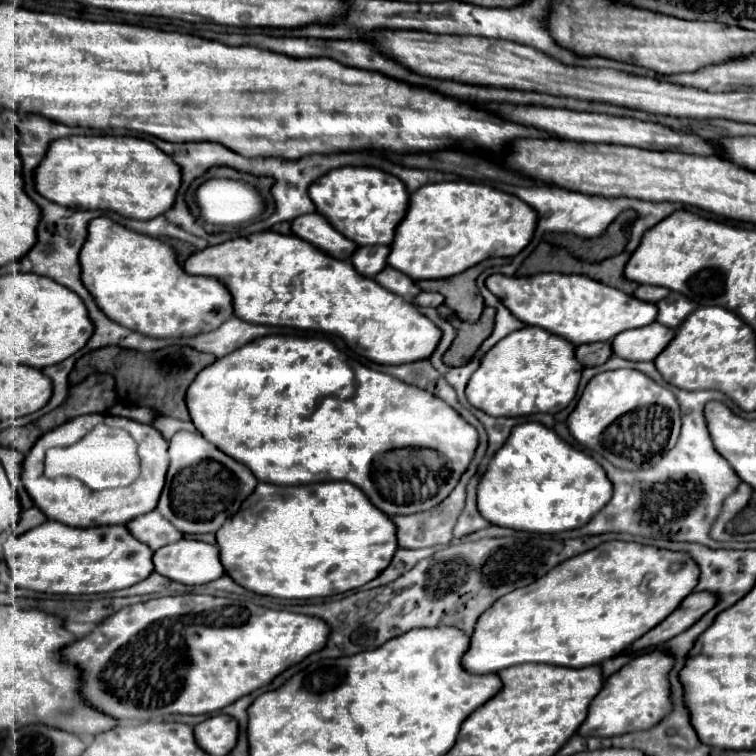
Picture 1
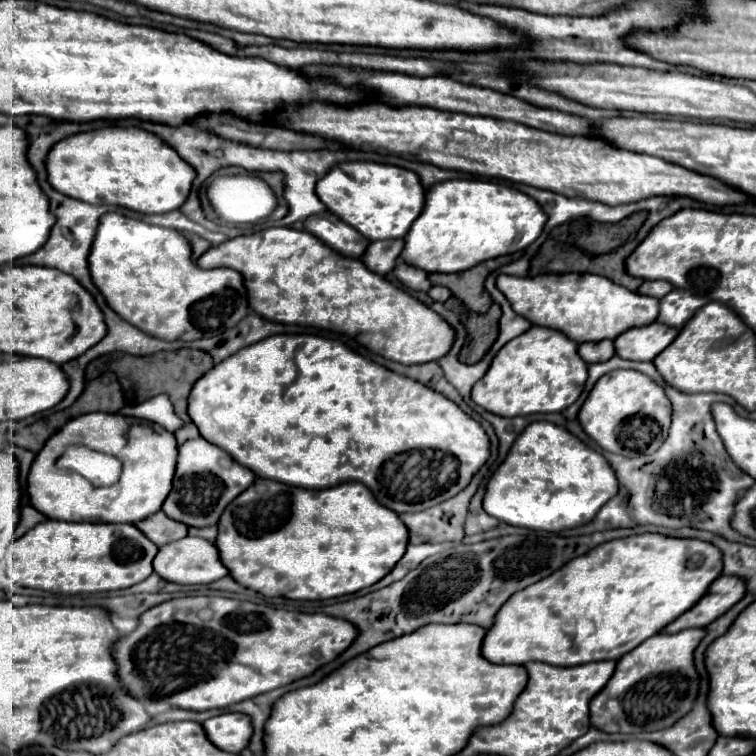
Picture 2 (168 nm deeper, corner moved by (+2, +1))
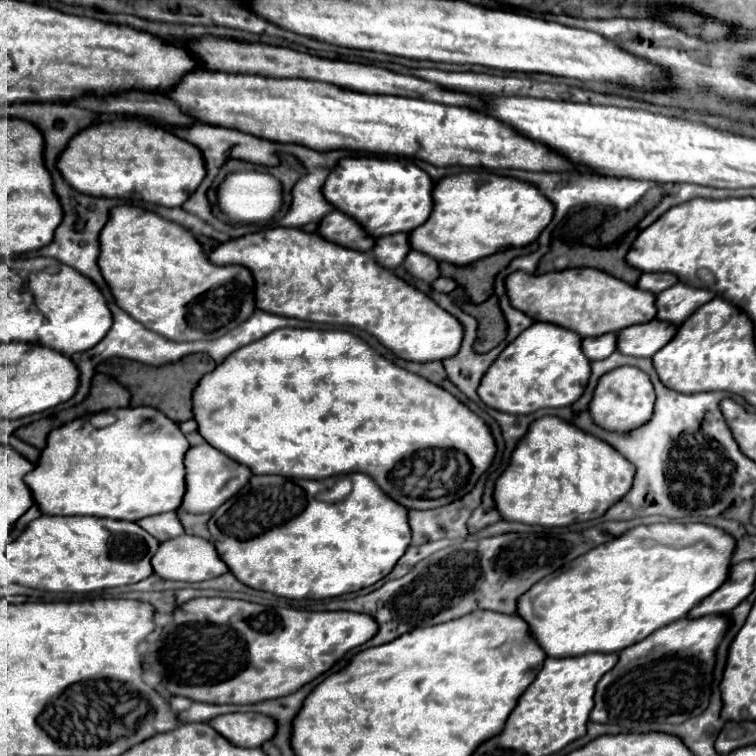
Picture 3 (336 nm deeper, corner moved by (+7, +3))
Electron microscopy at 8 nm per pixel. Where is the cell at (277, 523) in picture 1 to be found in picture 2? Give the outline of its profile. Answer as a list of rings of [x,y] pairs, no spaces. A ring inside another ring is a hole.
[[[258,478],[236,498],[218,522],[216,548],[230,576],[264,596],[292,600],[320,600],[354,594],[384,578],[402,558],[408,544],[408,530],[398,514],[380,506],[372,492],[360,482],[344,482],[328,490],[304,490],[282,482]]]

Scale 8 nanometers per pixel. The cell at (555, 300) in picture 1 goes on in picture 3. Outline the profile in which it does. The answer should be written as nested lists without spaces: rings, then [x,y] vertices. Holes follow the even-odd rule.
[[[567,268],[547,274],[513,272],[507,276],[505,286],[513,308],[519,308],[533,320],[563,326],[581,338],[619,332],[621,328],[653,320],[657,314],[653,292],[639,290],[595,268]]]

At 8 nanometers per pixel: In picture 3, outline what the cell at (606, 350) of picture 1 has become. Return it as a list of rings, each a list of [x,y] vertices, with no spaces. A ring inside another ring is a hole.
[[[595,336],[591,340],[583,340],[583,352],[589,360],[603,360],[617,350],[617,338],[611,336]]]

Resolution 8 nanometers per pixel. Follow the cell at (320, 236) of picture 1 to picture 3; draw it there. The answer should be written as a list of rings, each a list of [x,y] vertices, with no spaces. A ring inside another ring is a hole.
[[[333,210],[327,214],[321,224],[319,224],[319,234],[335,244],[341,244],[351,250],[361,250],[367,252],[375,246],[375,238],[361,226],[357,224],[351,216]]]

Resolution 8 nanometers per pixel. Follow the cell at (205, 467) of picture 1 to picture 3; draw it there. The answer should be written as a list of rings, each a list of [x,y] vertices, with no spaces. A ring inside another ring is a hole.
[[[209,444],[193,446],[191,452],[187,452],[185,464],[187,464],[187,492],[181,508],[191,514],[205,514],[217,510],[221,504],[225,504],[227,498],[239,492],[251,478],[251,470],[247,466],[231,460],[229,456],[225,456],[223,452],[219,452]]]

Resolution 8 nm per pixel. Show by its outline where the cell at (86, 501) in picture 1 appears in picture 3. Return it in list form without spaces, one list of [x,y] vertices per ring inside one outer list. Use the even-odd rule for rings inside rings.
[[[151,406],[119,408],[113,410],[113,414],[117,416],[117,422],[105,428],[95,428],[89,422],[89,416],[83,416],[51,430],[35,470],[25,476],[35,504],[43,514],[101,516],[137,522],[147,516],[175,512],[181,506],[185,494],[185,454],[191,446],[179,430],[179,424]]]

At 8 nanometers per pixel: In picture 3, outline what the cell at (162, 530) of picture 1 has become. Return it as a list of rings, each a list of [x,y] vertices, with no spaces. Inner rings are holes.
[[[167,512],[167,514],[161,514],[161,516],[143,518],[143,520],[139,520],[139,526],[145,528],[147,532],[151,532],[151,536],[155,536],[161,542],[175,538],[175,536],[181,536],[185,532],[177,512]]]

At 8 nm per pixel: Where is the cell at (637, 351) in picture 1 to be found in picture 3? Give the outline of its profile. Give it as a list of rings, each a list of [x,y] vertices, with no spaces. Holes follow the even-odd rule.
[[[649,320],[645,324],[627,326],[617,332],[617,350],[629,356],[653,356],[661,350],[677,332],[675,324],[667,324],[663,320]]]

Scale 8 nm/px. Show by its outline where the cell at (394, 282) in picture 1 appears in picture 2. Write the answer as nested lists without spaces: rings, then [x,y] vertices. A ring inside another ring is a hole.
[[[398,262],[396,268],[392,270],[392,274],[408,288],[412,290],[422,290],[428,292],[430,290],[430,280],[428,274],[424,274],[424,270],[412,270],[412,266],[404,266],[404,262]]]

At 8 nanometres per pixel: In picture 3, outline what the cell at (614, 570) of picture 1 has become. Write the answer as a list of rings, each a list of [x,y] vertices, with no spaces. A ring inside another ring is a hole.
[[[703,522],[637,526],[623,536],[593,548],[579,560],[565,564],[559,572],[539,580],[539,584],[519,598],[517,612],[523,614],[547,656],[567,658],[587,652],[619,652],[641,642],[655,630],[687,616],[691,608],[715,592],[729,578],[733,550],[735,538],[729,532]],[[645,540],[651,540],[653,546],[645,546]]]

